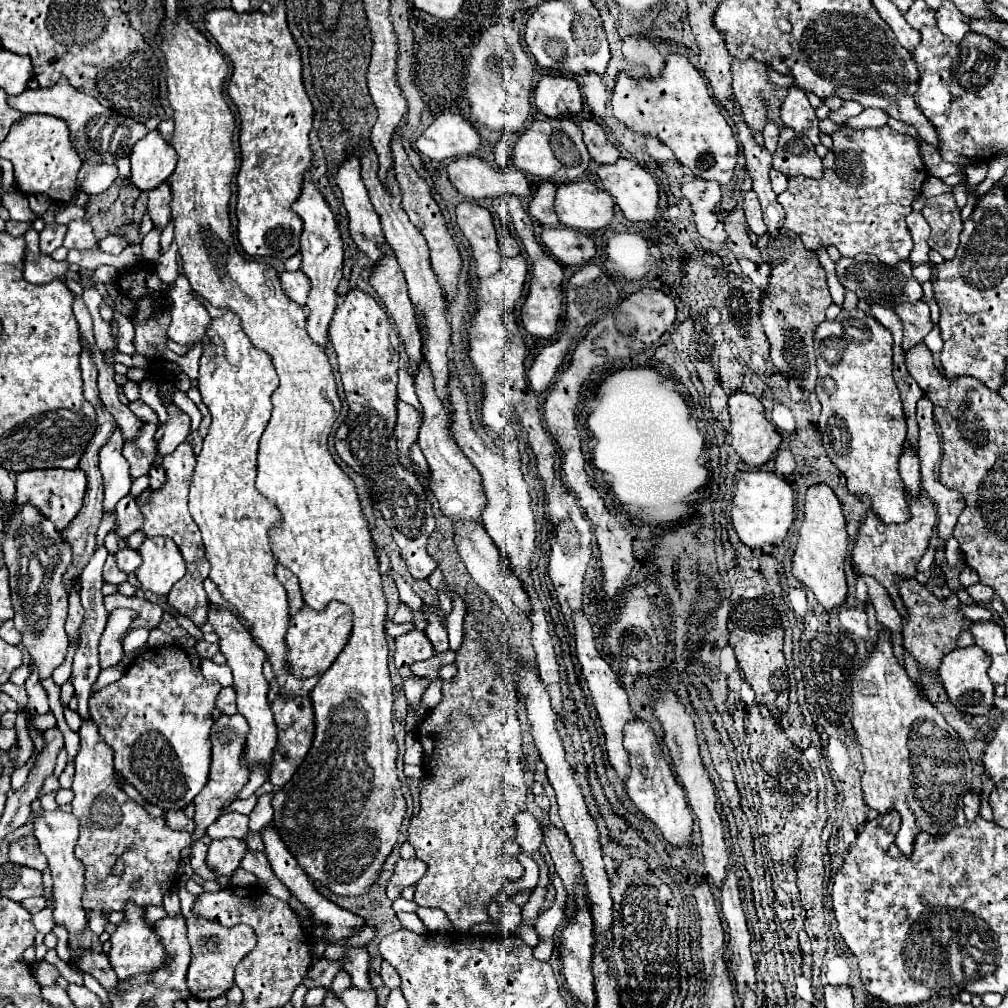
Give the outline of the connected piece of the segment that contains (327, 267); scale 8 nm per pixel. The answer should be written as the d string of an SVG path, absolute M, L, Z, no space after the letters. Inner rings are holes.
M310 175L304 177L302 181L302 191L300 197L294 201L292 211L300 215L304 223L302 231L302 241L300 241L300 255L302 255L302 273L308 275L310 279L310 291L308 291L308 335L312 337L314 343L326 347L328 341L328 325L332 321L334 309L336 309L336 287L342 279L342 265L344 265L344 247L342 247L342 237L338 229L338 219L336 213L330 209L326 203L324 195L320 189L314 185Z

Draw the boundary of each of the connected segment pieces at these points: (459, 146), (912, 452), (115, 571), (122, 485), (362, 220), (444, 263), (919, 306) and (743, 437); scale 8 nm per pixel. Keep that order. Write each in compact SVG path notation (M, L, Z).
M454 113L438 115L416 141L418 151L434 161L472 155L478 145L480 135L474 125L462 115Z
M904 439L904 451L900 455L900 475L912 495L918 495L922 491L922 487L920 487L920 457L918 457L916 447L912 443L908 443L908 439Z
M108 557L106 565L104 565L104 581L118 585L118 583L124 583L126 579L128 579L128 575L116 567L114 557Z
M116 429L100 449L100 471L104 475L104 511L114 511L116 503L128 495L132 479L128 461L122 455L122 431Z
M348 155L346 163L342 163L342 167L338 169L338 175L336 175L336 183L342 191L342 197L344 197L344 207L348 209L348 221L350 221L350 235L356 243L356 247L366 253L370 257L370 261L376 265L380 259L382 259L382 245L386 243L384 239L384 233L380 229L380 217L376 215L370 199L368 199L368 191L366 191L366 185L360 177L360 163L354 155Z
M400 133L394 135L392 139L392 151L394 151L394 171L396 171L396 179L400 183L400 191L402 191L402 207L404 211L408 213L410 221L418 227L418 231L426 237L428 241L428 247L430 247L430 261L432 261L432 269L436 271L436 277L438 277L438 283L440 287L446 291L446 301L450 303L454 299L454 293L456 293L456 283L458 283L458 273L462 269L462 259L460 259L460 253L452 241L452 237L448 235L448 229L446 229L446 223L444 223L444 217L430 193L430 187L426 185L426 181L422 181L418 177L418 173L412 169L410 161L408 161L408 155L404 153L404 147L402 147L402 141L400 141Z
M924 301L898 303L894 307L894 313L900 317L900 323L904 329L904 339L902 339L904 349L910 349L916 343L920 343L926 337L926 333L932 329L930 309Z
M734 391L728 399L728 405L730 405L730 425L732 425L730 445L742 457L742 461L748 463L750 467L764 465L772 457L772 453L778 449L778 445L782 443L780 433L766 421L764 407L758 401L758 397L744 393L744 391Z

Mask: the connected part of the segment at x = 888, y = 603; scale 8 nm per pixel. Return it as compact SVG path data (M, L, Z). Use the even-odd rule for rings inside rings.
M860 575L866 585L868 585L868 597L876 609L876 619L878 623L882 623L888 631L890 631L890 641L894 647L894 655L900 659L900 663L904 663L902 659L902 619L900 613L894 609L894 603L890 599L890 595L884 591L884 587L880 587L880 583L876 583L876 579L868 577L868 575Z

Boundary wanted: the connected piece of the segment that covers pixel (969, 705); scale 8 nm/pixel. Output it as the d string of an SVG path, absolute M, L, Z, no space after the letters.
M976 645L954 649L948 655L944 655L940 667L938 667L938 679L942 681L950 703L964 715L986 715L994 707L994 685L990 677L986 675L990 667L990 657Z

